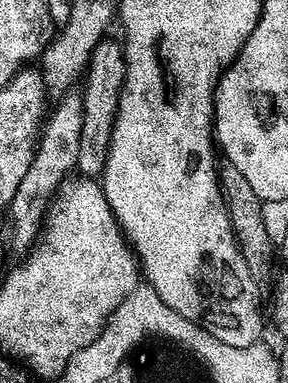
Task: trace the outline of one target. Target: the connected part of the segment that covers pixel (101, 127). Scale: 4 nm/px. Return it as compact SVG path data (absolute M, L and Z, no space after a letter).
M103 39L96 43L86 67L84 80L80 85L82 94L82 134L80 135L80 155L77 172L83 177L101 178L106 160L110 136L114 130L114 120L118 114L120 95L126 78L126 55L117 40Z

